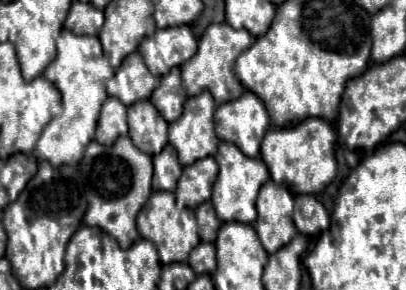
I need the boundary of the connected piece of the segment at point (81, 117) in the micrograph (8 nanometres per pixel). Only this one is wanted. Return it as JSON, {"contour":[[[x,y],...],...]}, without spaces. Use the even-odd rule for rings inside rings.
{"contour":[[[63,30],[57,38],[57,58],[45,68],[43,76],[51,80],[61,96],[63,96],[63,112],[55,116],[41,132],[35,144],[37,160],[51,160],[51,164],[71,164],[75,166],[87,148],[87,144],[95,136],[99,108],[107,98],[105,82],[115,74],[109,60],[101,52],[101,44],[97,36],[77,36],[73,32]]]}

